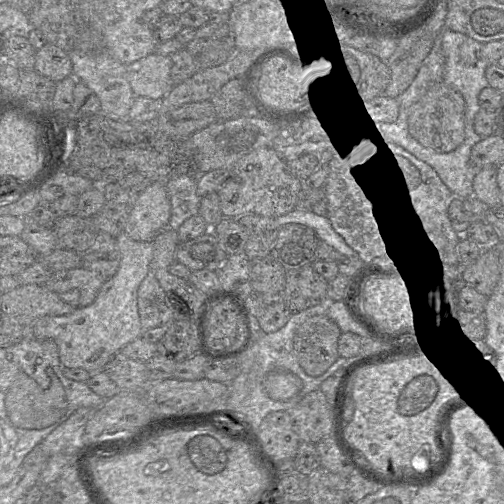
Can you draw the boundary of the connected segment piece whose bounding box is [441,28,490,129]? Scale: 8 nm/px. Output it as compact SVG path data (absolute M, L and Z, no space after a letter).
M446 28L441 33L441 46L445 57L443 82L458 91L465 100L466 129L466 125L469 125L470 121L475 119L476 114L481 109L479 94L488 86L485 72L490 64L482 55L483 43L480 43L465 34Z

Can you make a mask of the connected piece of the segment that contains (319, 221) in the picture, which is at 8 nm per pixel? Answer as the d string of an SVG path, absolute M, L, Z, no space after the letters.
M294 209L291 212L275 219L277 230L288 223L298 223L312 228L320 238L332 246L338 253L346 256L356 256L356 252L333 229L327 216L321 216L312 210Z

